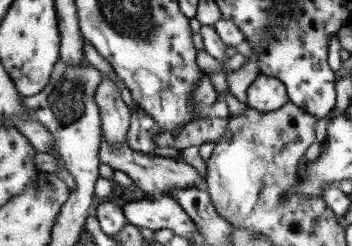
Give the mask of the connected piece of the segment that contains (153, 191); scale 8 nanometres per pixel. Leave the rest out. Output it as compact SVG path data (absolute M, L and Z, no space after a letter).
M102 137L100 151L102 163L109 164L114 170L124 171L133 179L134 183L151 196L162 196L170 193L170 188L181 189L206 182L206 176L201 178L199 171L186 163L180 157L178 159L161 156L150 156L133 149L127 142L109 143L106 137Z

